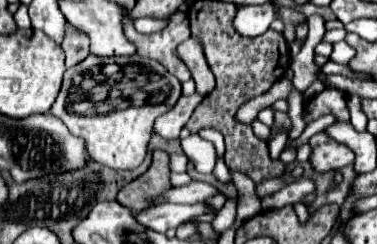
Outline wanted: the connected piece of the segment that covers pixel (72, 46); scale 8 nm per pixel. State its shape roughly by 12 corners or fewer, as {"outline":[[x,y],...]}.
{"outline":[[66,25],[66,67],[90,55],[90,41]]}

